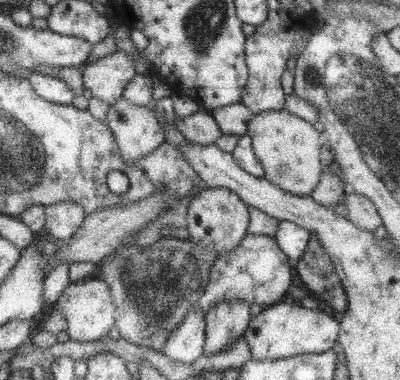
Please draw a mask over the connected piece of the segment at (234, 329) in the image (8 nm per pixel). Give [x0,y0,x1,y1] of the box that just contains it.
[203,300,250,355]

